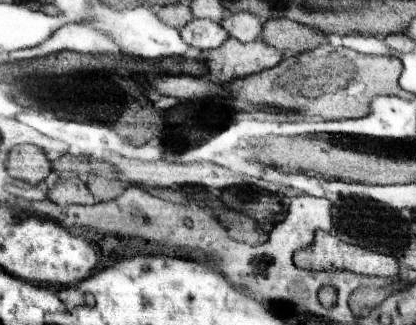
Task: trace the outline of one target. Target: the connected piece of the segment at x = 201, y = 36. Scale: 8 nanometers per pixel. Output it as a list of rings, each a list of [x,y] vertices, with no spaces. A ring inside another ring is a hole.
[[[190,20],[180,30],[180,36],[184,38],[186,44],[194,48],[210,50],[224,44],[224,40],[228,38],[228,32],[224,32],[224,28],[220,28],[220,24],[214,20]]]

